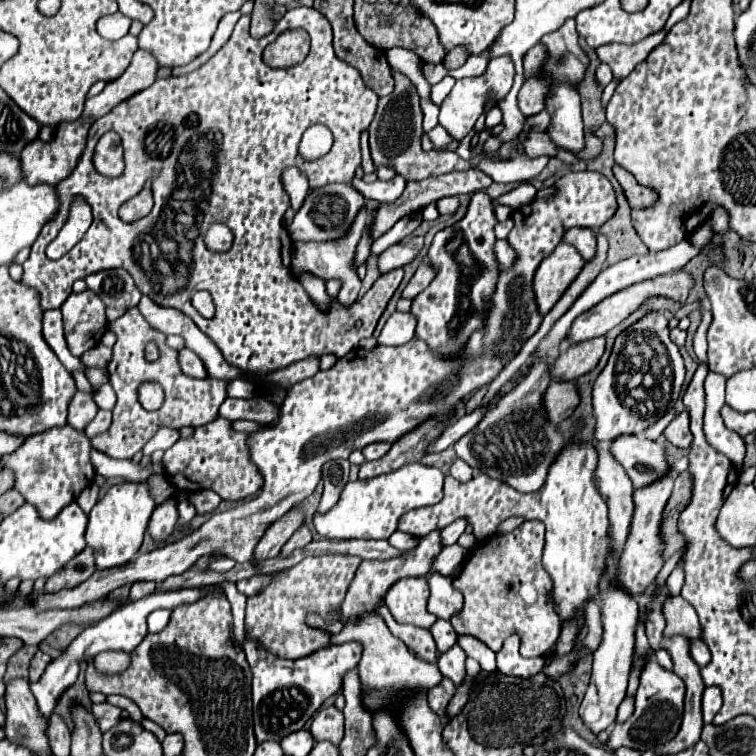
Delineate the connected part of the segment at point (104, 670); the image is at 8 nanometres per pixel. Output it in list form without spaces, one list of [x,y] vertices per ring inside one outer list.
[[[102,652],[94,658],[94,668],[102,676],[116,676],[126,670],[130,658],[126,652]]]

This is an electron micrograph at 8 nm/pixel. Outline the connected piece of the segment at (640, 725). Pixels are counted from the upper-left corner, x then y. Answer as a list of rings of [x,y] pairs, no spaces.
[[[650,650],[648,658],[644,660],[644,668],[640,674],[640,686],[634,698],[636,698],[634,714],[624,724],[616,724],[614,730],[610,732],[610,738],[606,740],[606,746],[610,750],[616,750],[620,746],[636,748],[640,752],[652,750],[656,744],[664,744],[672,740],[680,728],[682,704],[684,704],[684,682],[674,672],[664,670],[656,662],[654,650]]]

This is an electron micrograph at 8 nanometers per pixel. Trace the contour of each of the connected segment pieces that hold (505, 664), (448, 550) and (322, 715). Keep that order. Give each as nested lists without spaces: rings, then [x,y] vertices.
[[[512,634],[506,638],[502,650],[496,652],[496,664],[502,674],[528,678],[544,668],[544,658],[522,658],[519,653],[520,637]]]
[[[458,543],[444,547],[432,566],[432,572],[440,572],[440,574],[450,576],[450,572],[453,572],[465,560],[466,555],[467,550]]]
[[[322,708],[316,712],[312,724],[310,724],[310,734],[314,736],[316,742],[326,740],[332,742],[334,746],[340,744],[344,736],[344,716],[338,708]]]

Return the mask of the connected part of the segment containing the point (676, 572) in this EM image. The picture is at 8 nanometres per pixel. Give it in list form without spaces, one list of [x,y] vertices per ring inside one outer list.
[[[677,566],[669,575],[666,580],[666,585],[670,593],[673,593],[671,596],[680,595],[680,591],[684,584],[684,577],[685,574],[681,566]]]

